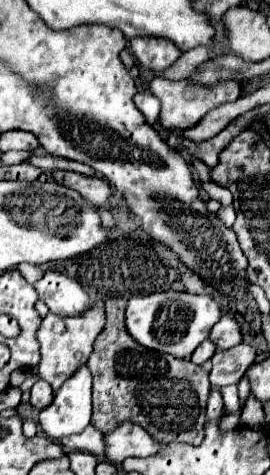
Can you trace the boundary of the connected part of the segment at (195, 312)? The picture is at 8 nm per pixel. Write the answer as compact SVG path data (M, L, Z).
M154 292L144 296L132 296L126 306L126 330L128 334L148 350L172 354L188 360L192 352L208 338L212 326L222 318L222 310L210 296L198 296L188 292Z

